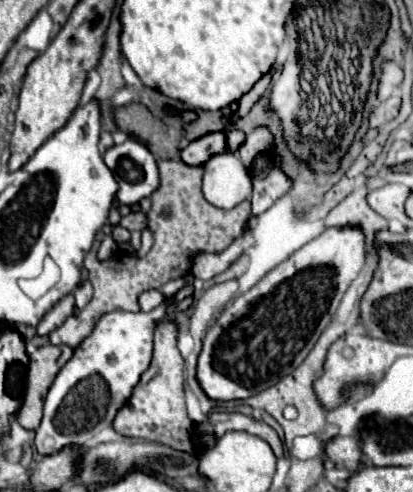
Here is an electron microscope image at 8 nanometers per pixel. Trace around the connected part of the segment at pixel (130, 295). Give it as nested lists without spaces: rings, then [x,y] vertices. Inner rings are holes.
[[[179,156],[171,160],[157,158],[161,172],[161,186],[151,196],[151,212],[149,212],[149,228],[153,232],[153,246],[145,258],[137,258],[131,254],[115,254],[111,260],[99,262],[97,248],[101,242],[101,234],[97,234],[93,248],[87,252],[83,266],[89,272],[89,282],[93,284],[93,298],[89,304],[69,316],[57,330],[49,334],[51,344],[67,344],[77,348],[95,328],[99,318],[113,310],[139,312],[137,298],[141,292],[155,288],[159,290],[165,282],[181,278],[191,268],[191,258],[203,250],[225,250],[237,236],[245,232],[245,224],[251,216],[249,202],[241,202],[237,208],[221,210],[209,204],[201,192],[201,166],[187,166]]]

